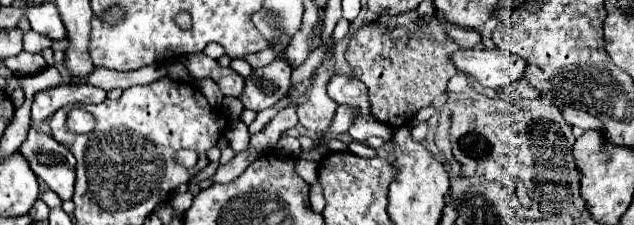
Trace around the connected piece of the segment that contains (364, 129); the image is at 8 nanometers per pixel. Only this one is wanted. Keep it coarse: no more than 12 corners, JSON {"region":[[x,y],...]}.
{"region":[[360,113],[348,135],[358,142],[371,136],[391,139],[389,126]]}

